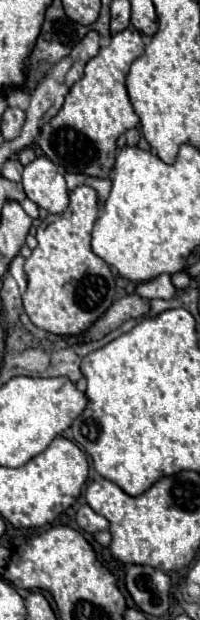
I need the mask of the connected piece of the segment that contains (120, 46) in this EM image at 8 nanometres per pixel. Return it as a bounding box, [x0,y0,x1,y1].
[39,29,143,177]

